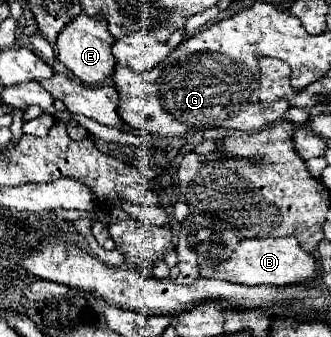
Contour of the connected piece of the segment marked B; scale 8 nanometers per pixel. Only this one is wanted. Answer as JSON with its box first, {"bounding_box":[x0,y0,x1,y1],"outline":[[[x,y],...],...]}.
{"bounding_box":[199,236,315,286],"outline":[[[285,236],[285,238],[265,238],[265,240],[241,240],[237,250],[231,258],[225,262],[203,266],[199,272],[203,278],[219,278],[233,284],[245,284],[245,286],[289,286],[289,284],[301,284],[315,276],[315,260],[311,254],[307,254],[297,238]]]}

